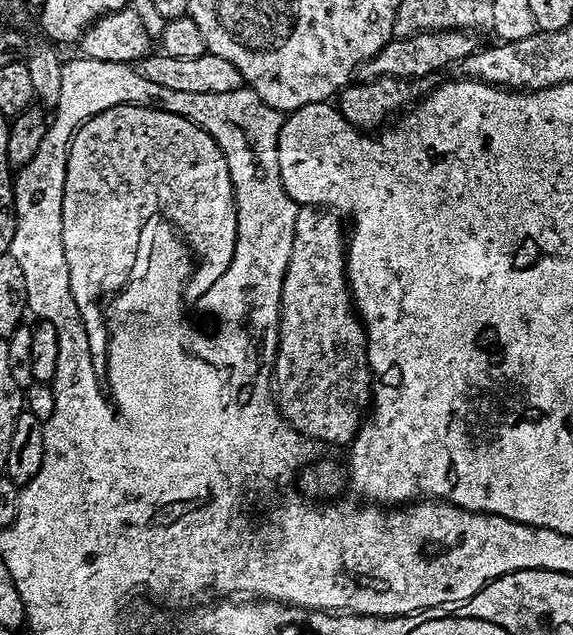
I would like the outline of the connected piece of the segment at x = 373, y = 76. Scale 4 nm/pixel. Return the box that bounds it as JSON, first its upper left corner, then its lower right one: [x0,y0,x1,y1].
[358,28,478,82]

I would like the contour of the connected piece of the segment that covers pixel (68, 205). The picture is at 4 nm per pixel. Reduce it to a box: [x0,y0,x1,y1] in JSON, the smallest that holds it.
[62,104,238,374]

